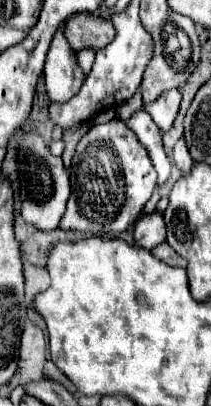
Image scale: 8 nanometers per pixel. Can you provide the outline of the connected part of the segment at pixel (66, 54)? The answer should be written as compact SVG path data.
M62 29L56 31L50 43L50 51L44 65L44 81L50 101L58 103L74 97L74 93L78 93L84 81L84 73L76 61L76 53L70 49Z

